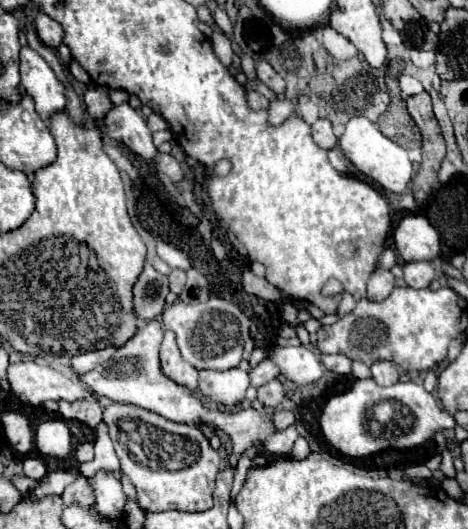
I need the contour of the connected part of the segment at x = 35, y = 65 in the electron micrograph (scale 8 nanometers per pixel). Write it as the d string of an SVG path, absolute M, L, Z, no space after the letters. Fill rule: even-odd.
M28 45L20 49L20 79L24 91L36 101L36 111L44 123L50 121L52 113L66 109L62 83L52 67Z

